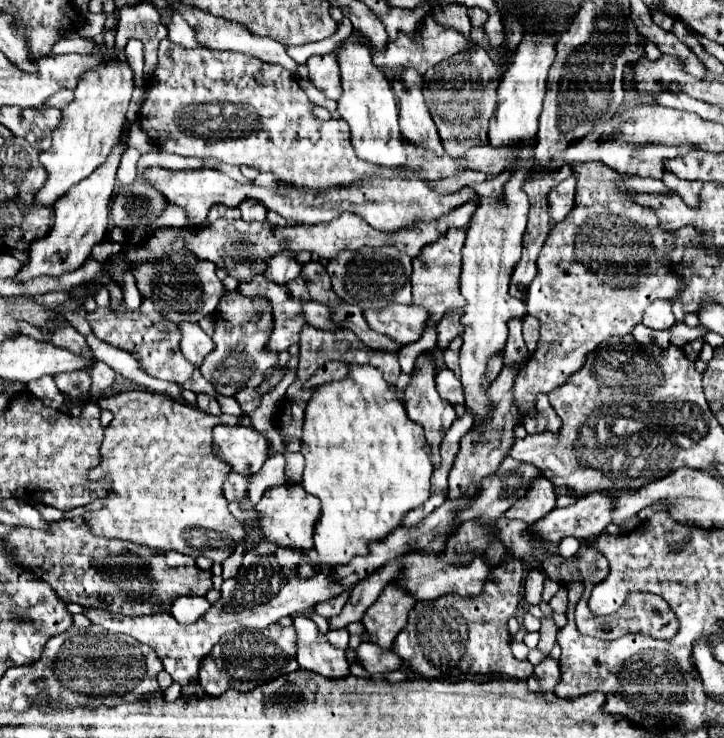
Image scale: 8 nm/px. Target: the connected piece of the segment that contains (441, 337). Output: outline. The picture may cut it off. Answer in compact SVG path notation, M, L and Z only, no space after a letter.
M450 313L446 314L440 322L438 322L438 348L440 350L446 350L448 344L460 336L464 330L463 325L460 322L460 314Z

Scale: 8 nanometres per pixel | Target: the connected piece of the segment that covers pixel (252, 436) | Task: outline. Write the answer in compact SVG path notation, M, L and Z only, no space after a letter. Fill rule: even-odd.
M216 426L214 446L220 448L222 460L240 474L258 474L270 458L268 440L250 426Z

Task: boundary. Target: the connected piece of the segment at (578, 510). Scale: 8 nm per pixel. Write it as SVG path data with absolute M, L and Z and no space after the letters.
M590 492L566 508L554 508L554 512L550 512L550 516L538 520L538 524L530 526L528 532L532 532L532 536L536 536L544 542L552 542L552 544L560 544L560 540L566 536L574 536L578 540L594 540L612 522L612 510L614 510L612 504L614 504L614 500L610 500L608 494Z

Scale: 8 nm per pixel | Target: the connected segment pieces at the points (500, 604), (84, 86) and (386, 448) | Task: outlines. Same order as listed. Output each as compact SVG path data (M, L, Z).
M508 560L490 572L482 596L442 596L434 602L416 602L408 614L408 624L394 640L394 652L424 678L462 680L468 674L486 674L526 680L532 674L532 664L512 656L510 632L506 630L508 618L518 610L522 582L522 562Z
M106 48L100 50L100 56L104 62L82 74L74 88L74 100L62 110L62 120L52 132L52 148L40 154L40 162L48 172L48 182L34 200L40 206L52 206L66 190L90 176L122 138L126 110L134 90L134 72L128 62L110 54Z
M350 364L350 372L344 380L332 380L332 382L326 382L322 386L316 386L314 388L314 396L310 398L308 406L306 406L306 412L304 412L304 426L302 426L304 434L300 438L302 442L302 454L306 458L306 468L304 468L304 480L302 480L302 486L306 492L314 494L320 498L322 502L322 516L318 520L318 528L314 532L314 548L320 556L322 562L330 562L330 560L336 560L336 558L352 558L356 554L364 554L368 552L368 544L374 540L374 538L384 538L386 534L390 534L394 528L400 526L402 518L406 516L408 510L416 508L416 506L422 506L428 496L430 496L430 476L432 476L432 462L430 462L430 448L428 448L428 442L426 438L422 436L422 428L418 424L414 424L408 414L406 414L406 408L404 408L404 402L392 392L390 384L382 378L382 372L374 366L360 366L360 364Z

